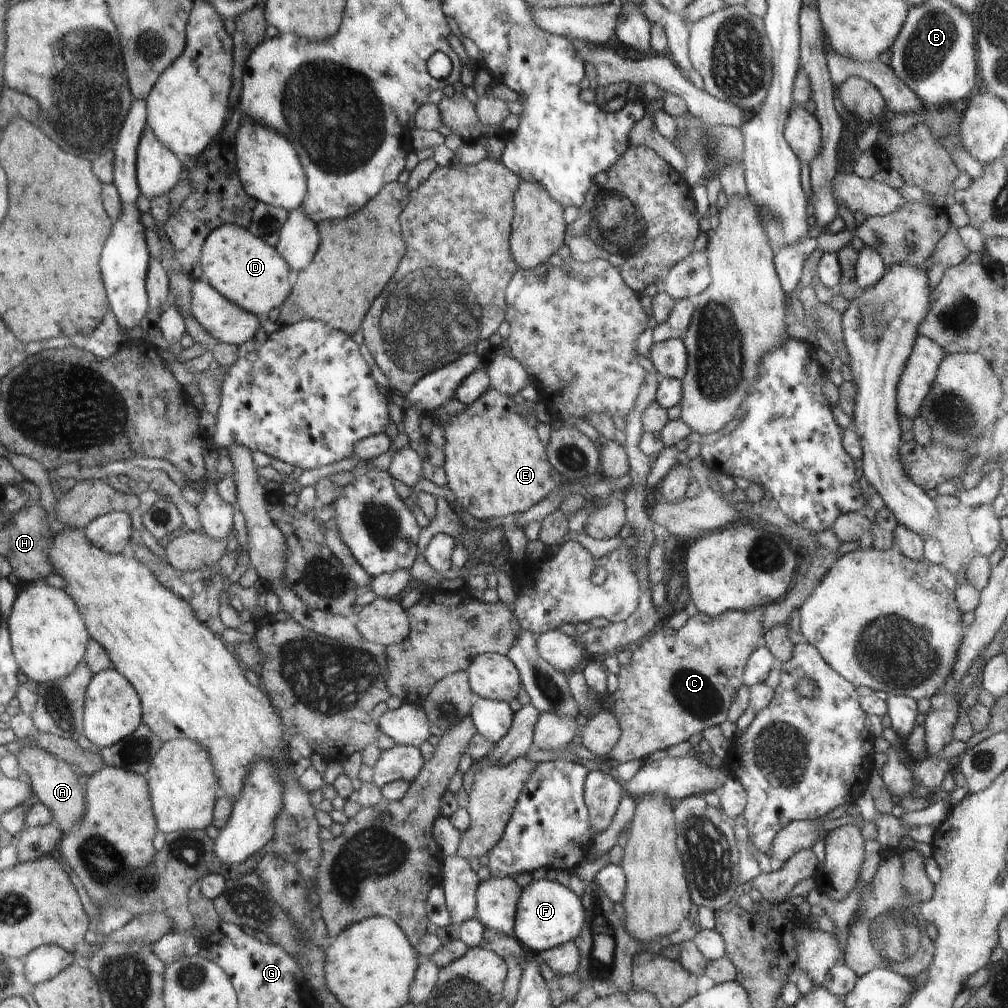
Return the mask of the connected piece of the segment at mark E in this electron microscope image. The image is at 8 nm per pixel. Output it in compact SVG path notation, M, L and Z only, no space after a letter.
M490 387L462 412L442 420L444 472L461 508L476 520L524 512L543 501L560 480L536 431L514 412L514 400Z

